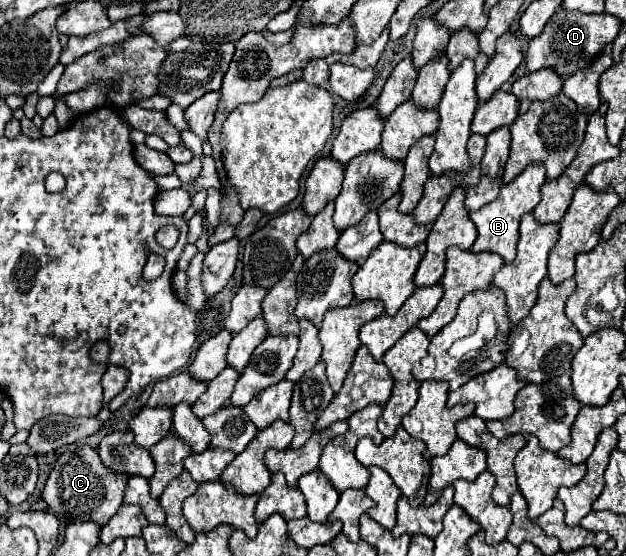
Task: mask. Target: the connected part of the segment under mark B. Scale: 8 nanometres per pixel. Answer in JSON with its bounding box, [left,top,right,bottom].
[469,164,547,264]

